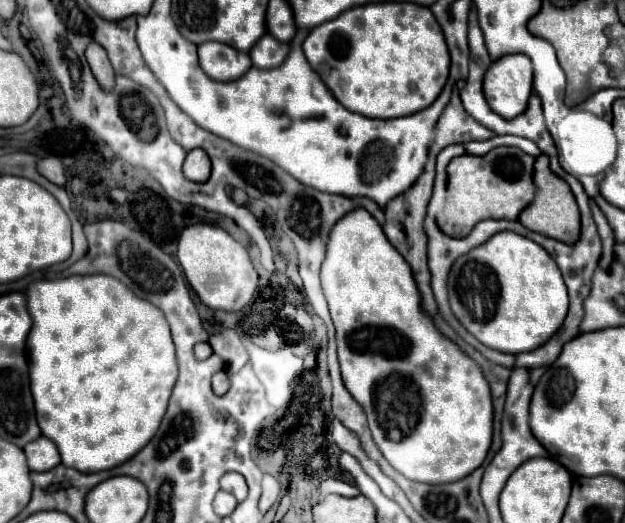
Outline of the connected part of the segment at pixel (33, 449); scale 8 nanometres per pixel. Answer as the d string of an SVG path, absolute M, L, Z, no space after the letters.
M39 437L35 441L31 441L25 449L27 455L27 463L31 471L47 471L53 469L55 465L61 463L59 451L55 449L55 443L51 443L47 437Z

